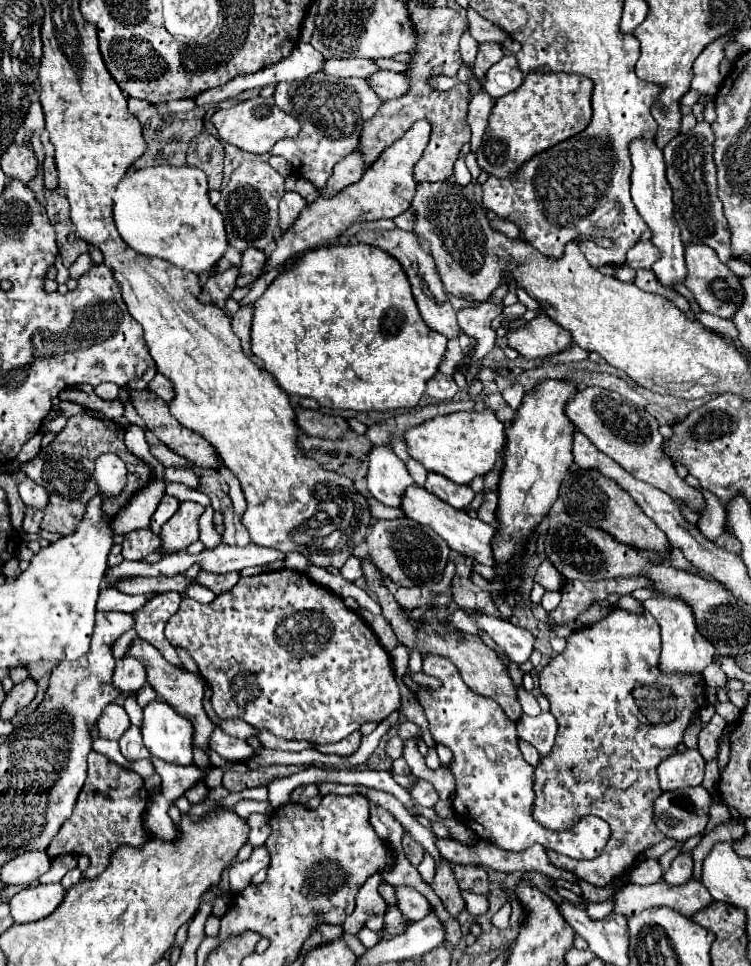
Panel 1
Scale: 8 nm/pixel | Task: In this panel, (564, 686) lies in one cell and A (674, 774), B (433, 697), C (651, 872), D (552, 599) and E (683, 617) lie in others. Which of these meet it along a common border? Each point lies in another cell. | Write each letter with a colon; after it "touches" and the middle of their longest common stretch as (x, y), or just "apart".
A: touches (657, 767)
B: touches (568, 828)
C: touches (633, 867)
D: apart
E: touches (660, 650)

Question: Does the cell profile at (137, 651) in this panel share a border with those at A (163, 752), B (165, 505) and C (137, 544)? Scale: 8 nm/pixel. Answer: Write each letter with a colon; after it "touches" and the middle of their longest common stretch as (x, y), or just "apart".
A: touches (187, 720)
B: apart
C: apart

